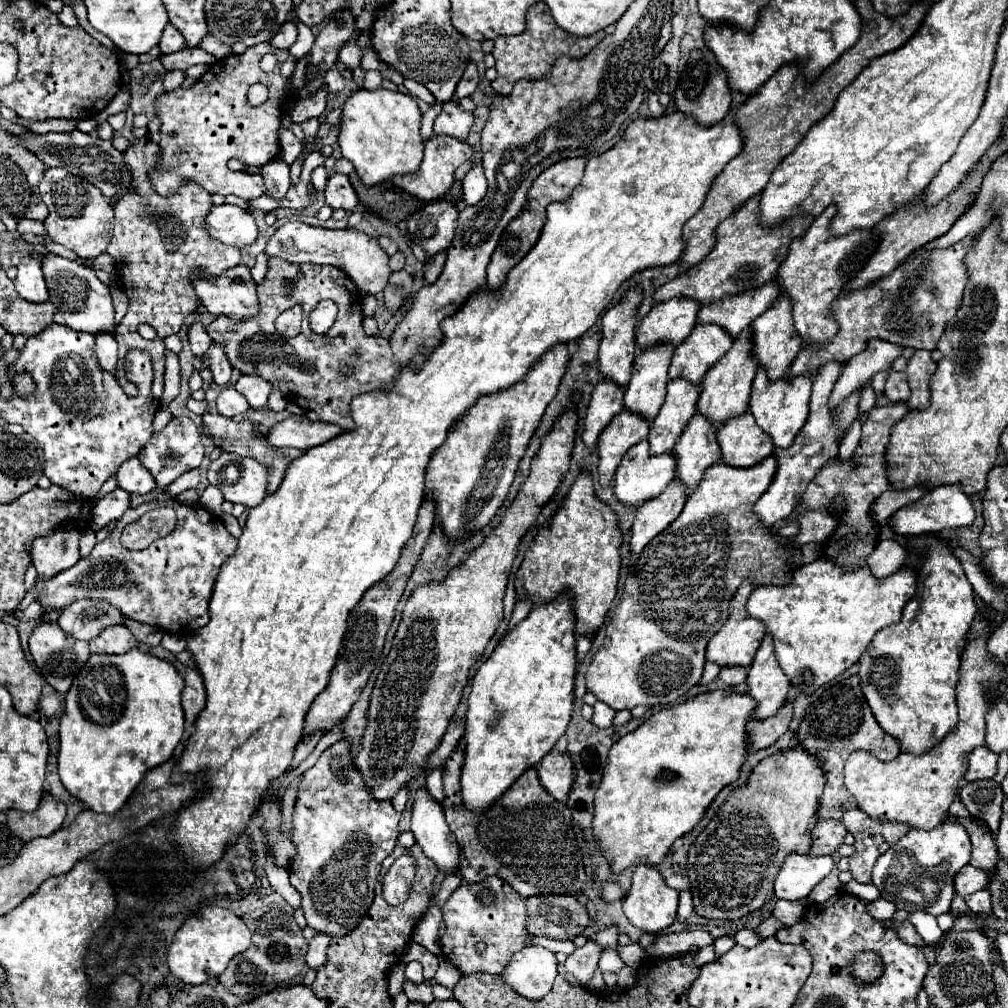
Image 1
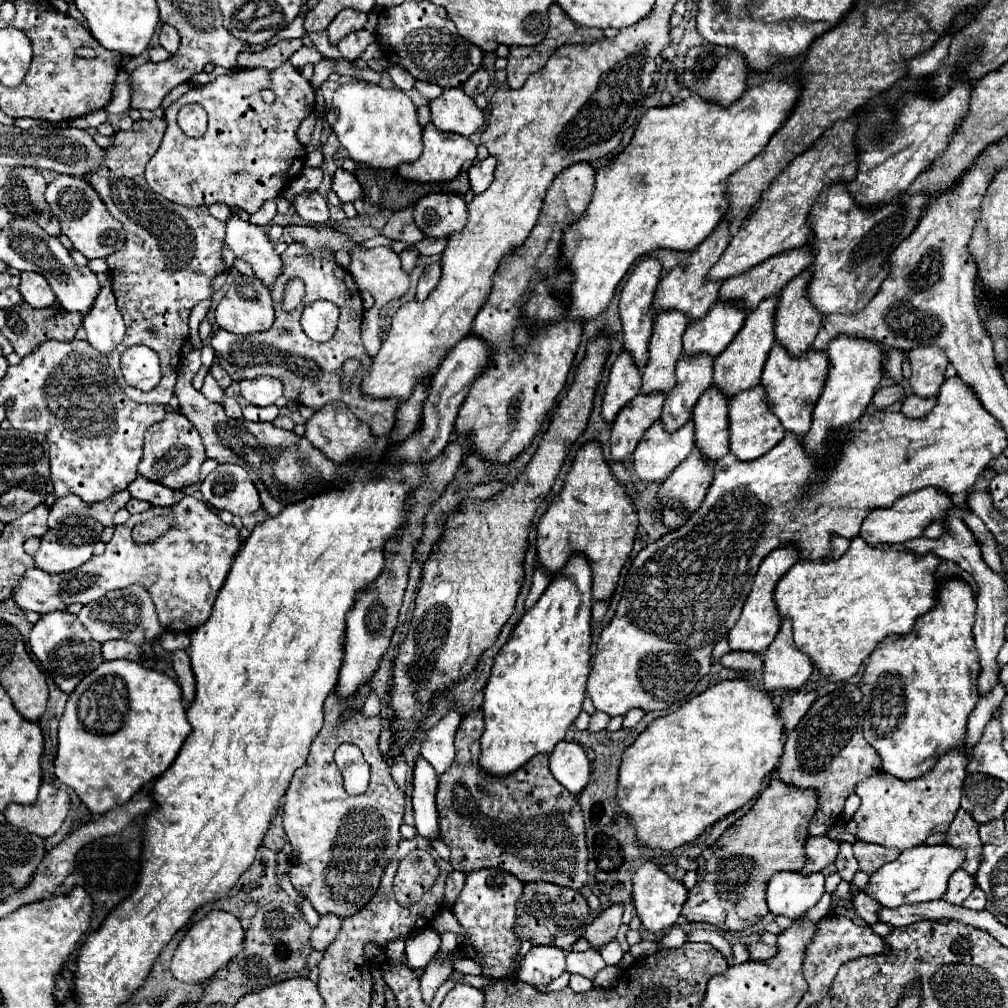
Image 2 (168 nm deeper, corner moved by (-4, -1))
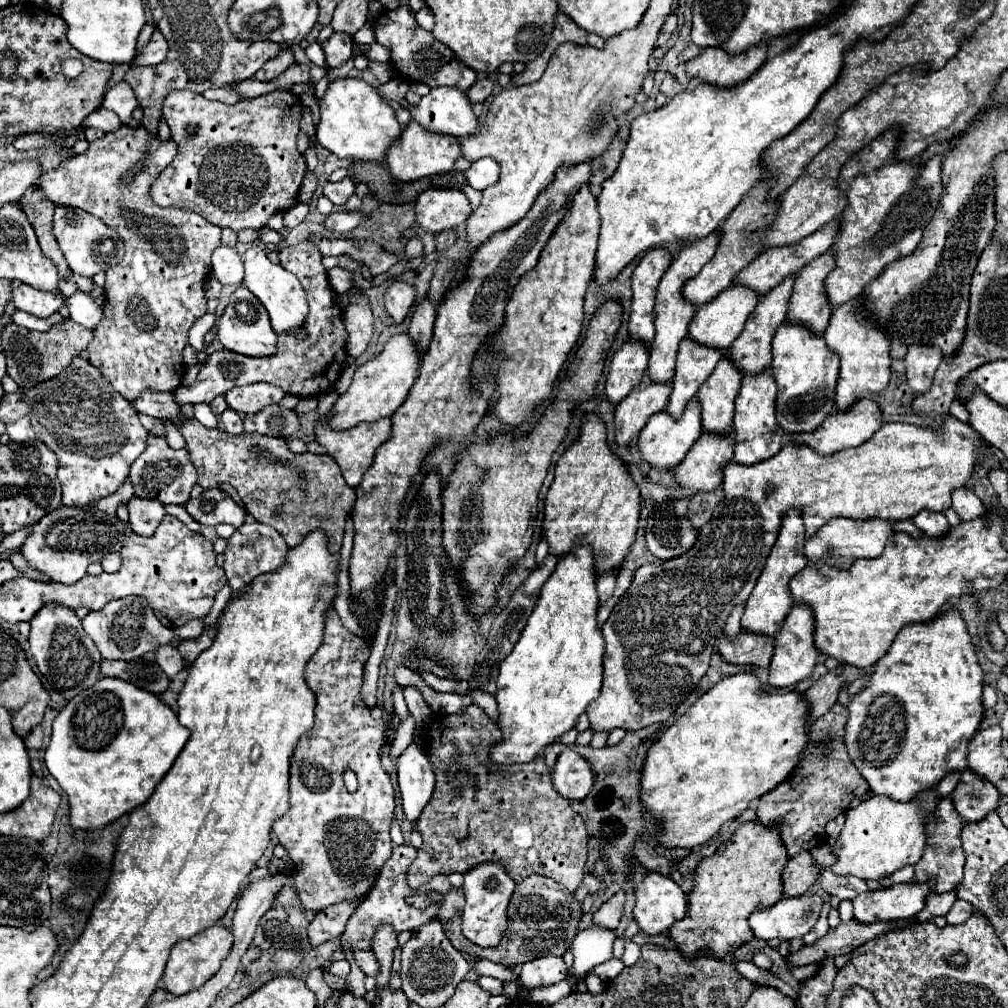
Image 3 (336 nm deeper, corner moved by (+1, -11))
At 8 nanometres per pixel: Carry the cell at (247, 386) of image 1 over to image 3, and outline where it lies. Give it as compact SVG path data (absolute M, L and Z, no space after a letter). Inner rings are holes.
M267 383L233 387L231 391L225 393L227 405L241 415L259 413L261 409L279 403L283 397L285 397L285 393L279 387L273 387L273 385L267 385Z

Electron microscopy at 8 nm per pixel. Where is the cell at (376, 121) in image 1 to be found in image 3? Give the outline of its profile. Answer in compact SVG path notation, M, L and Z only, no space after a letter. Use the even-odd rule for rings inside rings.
M345 77L331 81L319 107L321 121L317 125L317 143L339 159L383 161L403 133L393 107L363 79Z

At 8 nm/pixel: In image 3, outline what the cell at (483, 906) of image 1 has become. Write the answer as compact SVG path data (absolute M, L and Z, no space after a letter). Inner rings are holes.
M487 863L477 865L475 869L465 873L465 909L461 917L461 933L479 947L497 947L505 929L507 929L507 907L509 899L513 895L515 881L507 875L507 871L501 865Z

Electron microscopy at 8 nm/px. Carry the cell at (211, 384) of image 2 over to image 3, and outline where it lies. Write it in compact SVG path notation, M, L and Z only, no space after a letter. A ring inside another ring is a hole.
M195 403L195 405L193 405L193 413L195 413L195 419L197 419L199 423L203 423L205 427L219 427L219 421L217 421L217 417L213 415L209 403Z

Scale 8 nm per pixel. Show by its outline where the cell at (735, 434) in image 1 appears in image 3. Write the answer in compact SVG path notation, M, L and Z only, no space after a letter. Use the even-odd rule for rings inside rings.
M765 369L759 377L747 377L741 381L741 391L735 399L735 417L733 417L733 433L735 433L735 461L741 465L753 465L773 457L783 447L785 431L775 421L775 397L777 385L771 377L771 369Z

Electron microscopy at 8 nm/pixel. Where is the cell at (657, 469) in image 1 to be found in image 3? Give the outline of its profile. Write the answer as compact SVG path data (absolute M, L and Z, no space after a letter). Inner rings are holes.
M695 397L687 403L687 409L683 413L681 419L673 421L665 411L655 413L655 417L651 417L647 421L647 425L643 427L643 431L639 433L637 439L637 447L639 447L639 455L643 461L647 461L649 467L657 469L657 471L671 471L675 469L683 457L687 455L687 451L691 449L691 445L701 437L701 429L699 429L699 409L695 409Z

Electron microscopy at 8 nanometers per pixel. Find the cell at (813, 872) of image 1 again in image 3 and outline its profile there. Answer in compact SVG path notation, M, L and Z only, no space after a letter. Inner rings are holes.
M805 893L801 897L781 897L775 905L763 907L763 909L757 909L755 913L751 913L749 925L755 933L755 937L759 937L763 941L769 941L773 937L779 937L779 939L803 937L815 925L821 905L823 905L823 899L817 893Z

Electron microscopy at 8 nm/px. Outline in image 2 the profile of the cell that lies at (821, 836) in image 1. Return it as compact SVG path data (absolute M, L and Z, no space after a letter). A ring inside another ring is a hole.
M808 837L806 839L806 863L802 867L802 875L812 875L824 871L834 863L838 855L838 843L828 837Z

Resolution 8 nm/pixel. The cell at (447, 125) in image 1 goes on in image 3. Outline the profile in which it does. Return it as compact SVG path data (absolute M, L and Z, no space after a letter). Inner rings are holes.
M435 87L411 109L411 117L431 133L465 139L477 131L477 117L461 89Z

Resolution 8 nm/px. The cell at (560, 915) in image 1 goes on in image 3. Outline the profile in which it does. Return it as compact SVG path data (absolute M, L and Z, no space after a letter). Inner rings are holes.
M531 875L515 887L515 893L513 893L511 905L509 905L509 925L503 935L503 941L497 947L481 949L481 947L471 945L461 933L461 927L457 921L457 919L461 919L461 897L463 897L463 889L451 887L451 891L447 891L447 895L443 895L439 899L441 905L439 905L437 919L443 923L451 921L451 929L449 929L451 943L459 951L471 955L473 959L489 959L489 961L501 963L501 965L523 965L537 957L563 955L571 947L571 941L575 939L575 933L579 931L577 925L581 919L581 903L573 897L573 893L563 889L563 885L551 881L549 877Z

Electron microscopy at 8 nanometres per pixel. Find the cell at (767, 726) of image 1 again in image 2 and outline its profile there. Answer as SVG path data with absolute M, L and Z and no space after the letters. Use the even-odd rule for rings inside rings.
M800 689L792 695L786 695L780 701L780 717L784 721L786 731L794 729L798 725L798 721L804 717L804 713L810 709L810 705L818 699L816 691L808 691L808 689Z

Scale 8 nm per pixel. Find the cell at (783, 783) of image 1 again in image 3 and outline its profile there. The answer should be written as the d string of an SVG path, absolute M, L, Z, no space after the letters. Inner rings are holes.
M759 821L743 823L723 851L705 857L693 877L693 889L689 893L687 917L671 925L669 935L679 945L685 957L697 955L703 947L713 951L715 959L723 959L737 947L753 939L749 927L749 915L759 905L773 905L783 897L783 867L789 855L779 835L779 825L763 825Z

